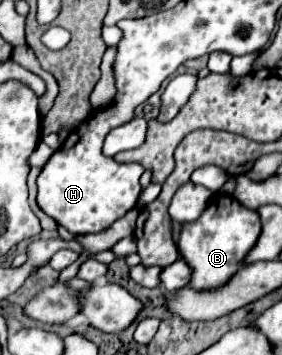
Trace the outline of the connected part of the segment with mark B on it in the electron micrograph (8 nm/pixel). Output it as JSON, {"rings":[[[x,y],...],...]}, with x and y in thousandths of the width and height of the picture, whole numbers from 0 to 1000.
{"rings":[[[755,544],[713,611],[699,623],[656,628],[635,651],[628,701],[642,730],[677,752],[677,792],[663,808],[691,820],[748,820],[791,808],[812,780],[826,780],[840,758],[869,746],[869,724],[904,696],[918,662],[926,617],[911,594],[862,583],[826,549]]]}

